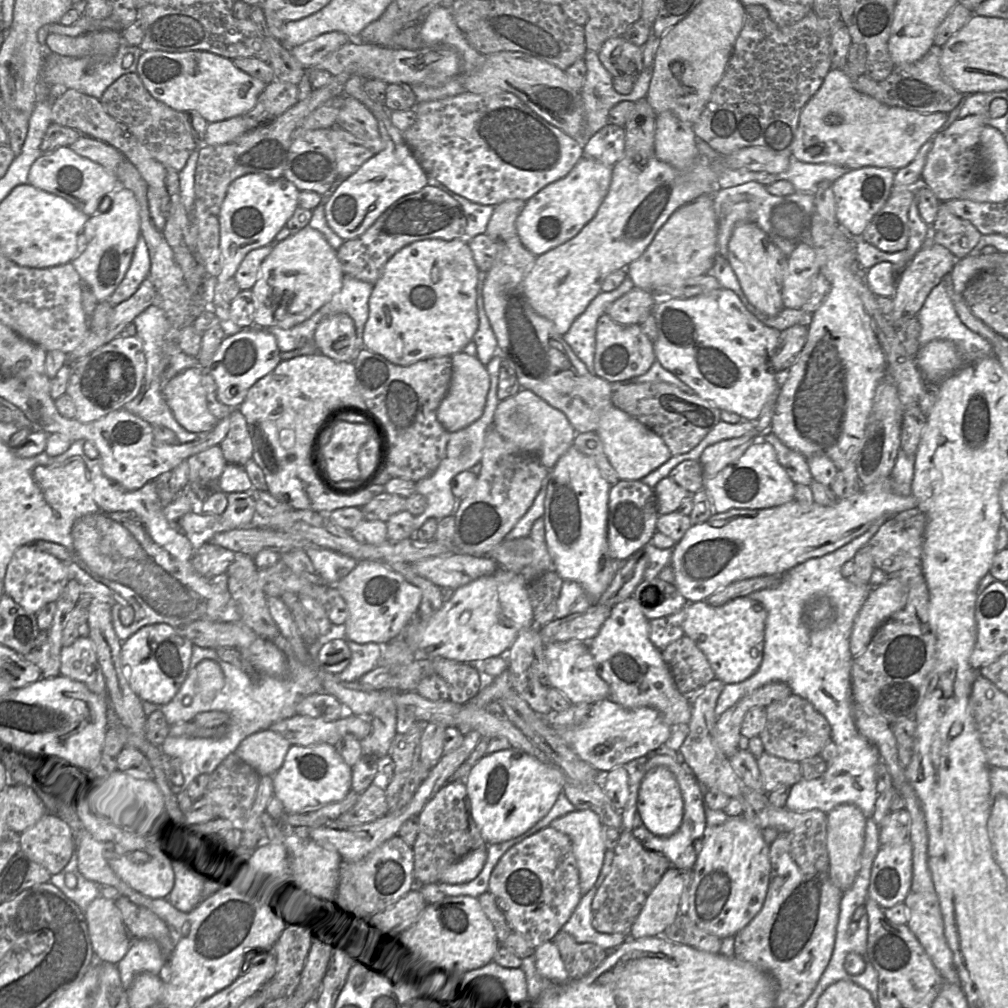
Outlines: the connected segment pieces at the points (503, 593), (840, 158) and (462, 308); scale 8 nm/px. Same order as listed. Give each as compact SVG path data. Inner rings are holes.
M497 566L497 570L493 574L481 576L471 581L470 583L456 589L452 598L448 602L444 603L443 606L435 614L433 614L429 619L422 619L419 617L419 614L417 613L407 623L405 636L411 649L415 651L414 653L415 660L432 660L437 657L443 657L443 658L455 660L458 662L471 662L475 660L484 660L490 657L499 656L503 652L507 651L508 649L510 649L512 643L516 639L519 632L522 629L528 626L531 626L533 622L534 622L533 610L528 597L527 584L524 577L522 576L522 574L515 573L513 571Z
M831 69L825 76L819 90L809 99L809 101L805 104L805 106L802 108L800 112L796 140L792 149L791 158L795 158L800 162L805 162L805 163L835 164L845 167L847 169L858 169L864 166L874 166L874 167L890 168L893 170L898 170L900 168L907 166L915 158L917 152L925 142L933 139L935 134L942 129L942 126L946 122L947 118L948 115L947 113L944 112L919 113L919 112L907 110L902 107L889 106L884 103L881 103L875 98L857 91L853 87L851 83L851 79L843 70ZM830 115L836 115L838 117L838 123L836 124L828 123L827 118Z
M427 239L401 248L388 260L380 278L374 283L363 331L365 348L399 366L462 352L473 341L478 328L478 279L479 269L465 239Z

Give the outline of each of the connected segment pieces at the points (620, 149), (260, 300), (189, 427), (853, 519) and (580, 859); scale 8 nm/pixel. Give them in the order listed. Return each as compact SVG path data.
M608 123L583 144L584 156L613 167L625 150L625 129Z
M308 225L299 231L293 231L288 238L275 242L272 251L260 266L259 277L252 288L255 297L254 325L258 328L287 329L300 324L340 291L343 280L344 272L337 252L320 231Z
M200 367L189 368L164 384L162 395L177 422L189 432L207 433L219 420L211 414Z
M879 480L863 487L861 491L846 499L837 499L831 506L815 502L802 504L795 499L783 505L764 509L730 509L714 513L707 521L692 525L672 552L670 566L674 572L674 585L689 602L704 601L729 584L761 575L784 574L795 566L816 557L831 553L864 534L881 518L891 518L901 512L917 508L917 500L893 492L892 480Z
M576 810L555 819L550 827L568 835L572 841L580 891L584 896L595 885L604 863L607 851L603 841L604 826L595 812Z

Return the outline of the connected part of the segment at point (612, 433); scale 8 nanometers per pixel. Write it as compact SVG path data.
M614 405L602 414L596 433L620 480L641 480L672 457L660 436Z

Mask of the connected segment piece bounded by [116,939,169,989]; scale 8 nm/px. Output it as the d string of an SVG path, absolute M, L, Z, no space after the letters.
M133 939L127 954L116 964L123 987L129 989L134 978L144 972L163 976L168 960L155 940Z

